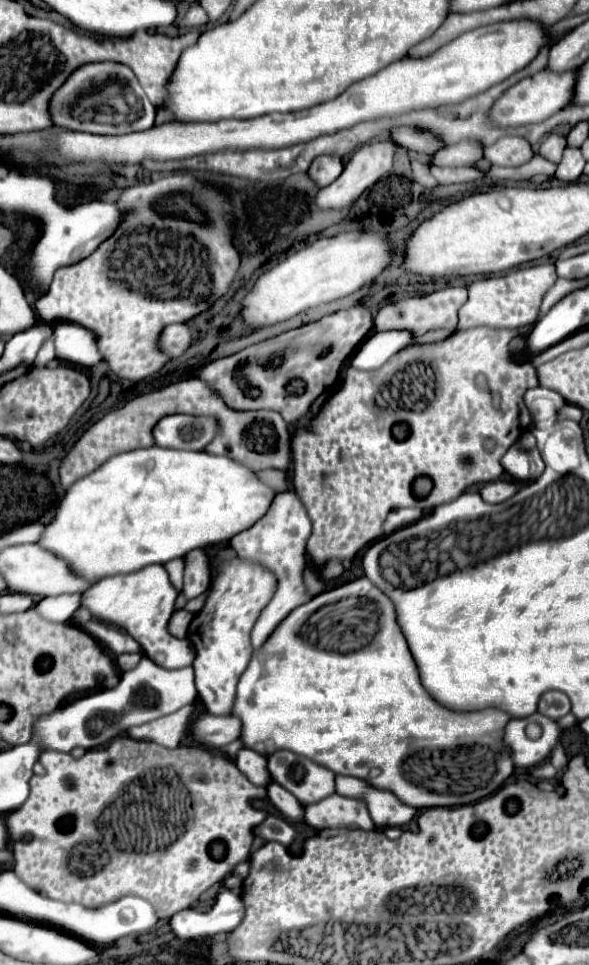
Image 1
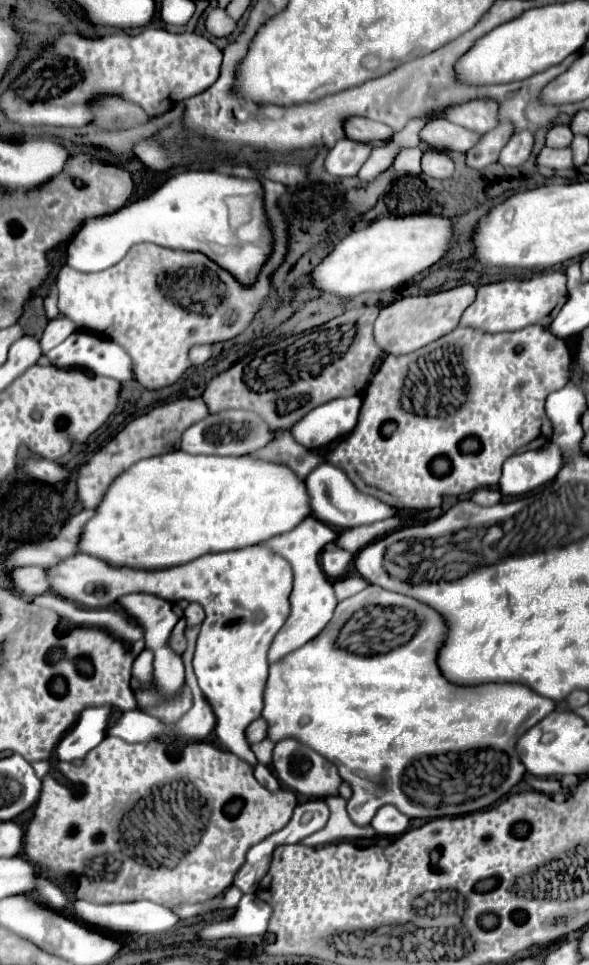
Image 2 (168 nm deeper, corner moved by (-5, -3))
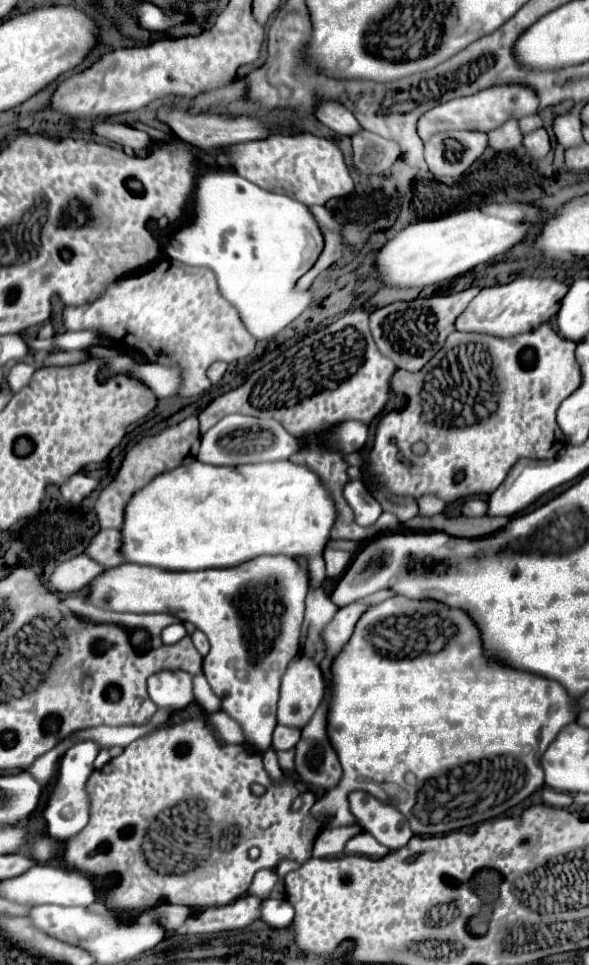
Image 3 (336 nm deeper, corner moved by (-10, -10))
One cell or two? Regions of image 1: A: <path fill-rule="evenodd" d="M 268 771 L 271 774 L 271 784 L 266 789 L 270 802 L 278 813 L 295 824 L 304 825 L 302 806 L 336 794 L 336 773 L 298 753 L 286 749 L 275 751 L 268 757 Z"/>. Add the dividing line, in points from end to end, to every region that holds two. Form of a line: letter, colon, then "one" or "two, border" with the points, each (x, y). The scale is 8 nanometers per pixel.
A: two, border (271, 780), (278, 782), (302, 805)

